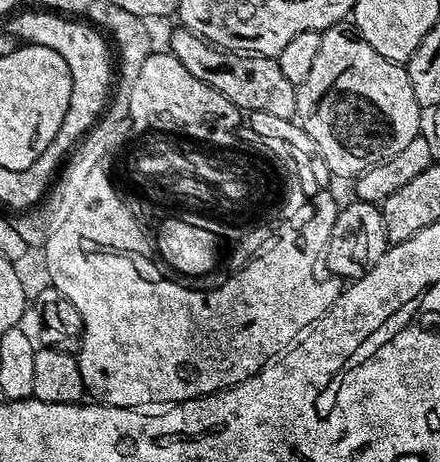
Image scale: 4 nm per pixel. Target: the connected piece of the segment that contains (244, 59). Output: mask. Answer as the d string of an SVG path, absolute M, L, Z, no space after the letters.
M175 28L171 32L168 50L176 56L176 60L180 60L180 64L184 64L184 68L188 68L188 72L192 72L192 76L196 76L201 82L207 82L239 111L267 110L285 118L297 115L298 91L295 83L289 82L284 72L280 72L277 58L222 50L199 34L181 28Z

